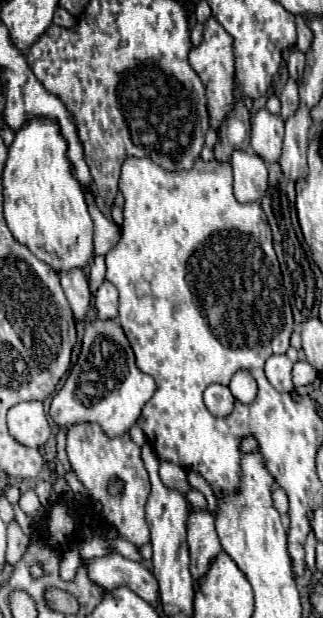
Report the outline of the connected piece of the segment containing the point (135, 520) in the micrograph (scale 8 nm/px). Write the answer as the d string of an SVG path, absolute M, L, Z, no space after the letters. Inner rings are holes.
M82 423L82 425L74 425L68 431L66 451L72 463L72 469L76 471L78 479L86 485L90 497L94 497L96 501L104 505L104 511L100 513L100 523L116 527L120 535L128 539L130 543L134 543L136 547L150 543L150 531L144 519L144 505L150 493L150 481L148 481L144 463L140 459L140 447L130 439L130 435L124 433L120 437L108 439L104 437L98 425ZM112 481L124 483L124 489L118 495L110 495L106 489Z

